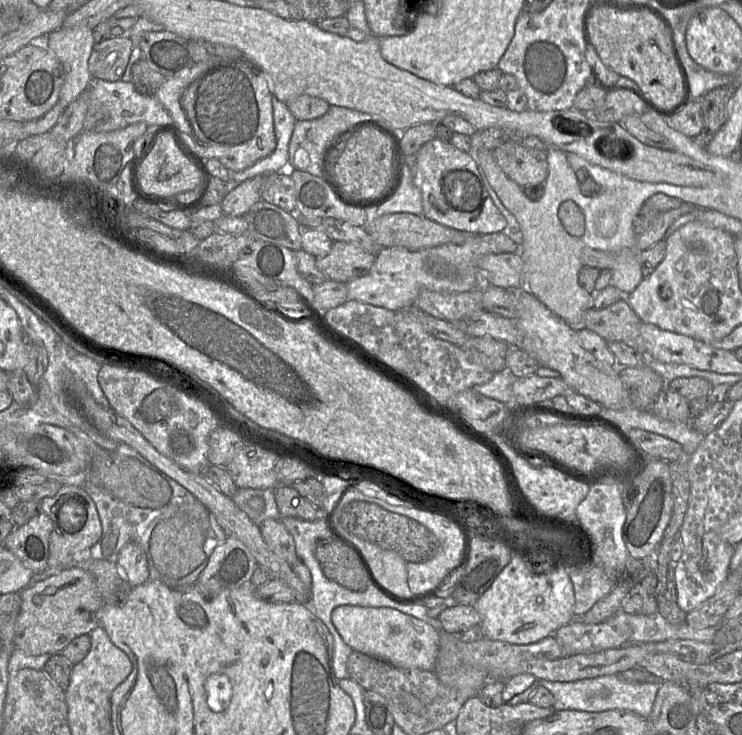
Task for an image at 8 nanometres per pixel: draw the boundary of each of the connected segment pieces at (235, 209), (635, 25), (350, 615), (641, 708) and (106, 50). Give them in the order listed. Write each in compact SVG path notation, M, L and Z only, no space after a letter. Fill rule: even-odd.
M257 175L239 183L221 202L224 215L245 216L250 208L262 200L263 185L268 175Z
M611 7L595 9L588 20L590 42L601 62L622 77L632 80L647 99L663 109L677 105L686 87L674 54L667 25L646 11L619 11Z
M343 605L332 612L332 622L343 641L355 652L397 668L432 671L439 652L439 631L427 622L388 607Z
M618 674L583 679L573 682L555 682L538 679L539 685L547 689L554 698L555 711L575 710L583 712L602 712L606 710L623 710L638 714L647 719L652 711L654 701L661 683L631 683L623 681Z
M128 35L95 43L88 61L91 77L108 82L120 81L132 49L133 43Z

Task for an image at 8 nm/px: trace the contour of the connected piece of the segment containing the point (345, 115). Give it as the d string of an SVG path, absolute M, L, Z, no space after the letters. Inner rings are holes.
M330 105L329 110L322 116L313 120L296 121L289 144L289 162L292 168L308 172L314 176L321 176L321 159L325 147L332 139L350 128L372 119L380 117L349 109L346 107Z

